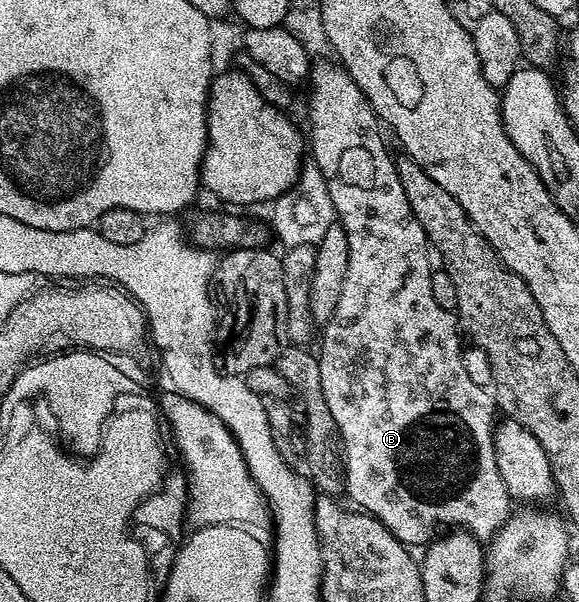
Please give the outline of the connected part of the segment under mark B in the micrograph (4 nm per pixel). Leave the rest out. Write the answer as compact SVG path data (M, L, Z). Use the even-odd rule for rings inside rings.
M338 62L332 64L316 63L309 77L311 84L311 136L309 132L309 156L319 167L325 178L325 186L329 186L329 204L335 207L334 215L337 222L345 230L349 238L349 270L345 270L345 287L341 290L341 298L337 301L337 310L333 310L333 318L328 324L322 325L323 341L317 347L319 365L321 366L321 394L325 398L325 406L329 406L329 414L333 414L335 429L339 431L339 443L343 457L343 483L346 495L351 495L350 503L358 506L370 516L376 516L401 543L408 546L426 546L436 539L437 531L442 524L451 524L456 529L473 534L480 542L490 541L496 536L499 528L507 521L513 511L511 495L505 490L505 482L501 482L501 470L497 470L495 461L495 426L497 423L497 405L494 395L487 392L471 377L469 369L463 365L463 348L459 345L461 329L457 316L452 309L441 306L437 298L433 298L431 285L432 253L429 241L421 222L413 214L409 206L409 198L405 198L405 190L401 186L401 178L395 169L393 156L387 153L387 144L379 133L381 121L375 115L369 98L357 86L351 75Z

